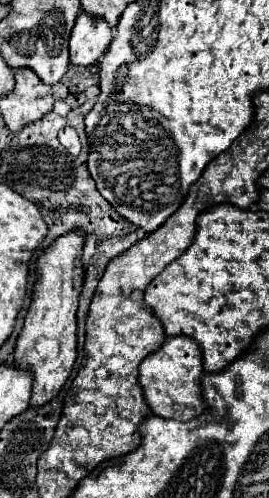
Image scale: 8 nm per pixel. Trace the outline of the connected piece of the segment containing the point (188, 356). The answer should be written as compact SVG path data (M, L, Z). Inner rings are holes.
M183 335L167 337L165 343L157 351L147 355L139 365L139 383L143 387L147 405L155 415L175 421L189 421L205 409L199 389L201 375L203 375L203 363L201 363L199 345L191 337Z

